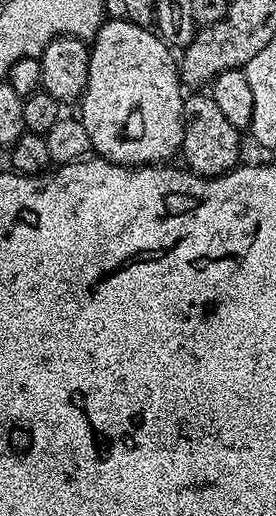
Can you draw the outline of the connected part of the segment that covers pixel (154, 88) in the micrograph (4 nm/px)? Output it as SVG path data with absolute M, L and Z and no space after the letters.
M119 17L119 19L109 18L99 27L95 35L92 36L88 53L88 76L86 77L84 93L78 100L78 108L80 107L78 118L86 129L86 137L90 137L92 151L99 158L109 159L112 163L121 163L124 167L146 167L163 164L165 161L171 160L168 158L172 154L177 154L180 151L182 137L184 136L184 100L186 95L185 92L180 92L182 84L178 70L178 59L175 54L173 56L172 54L174 54L173 48L165 43L155 30L149 29L147 26L132 23L131 20L125 17Z

